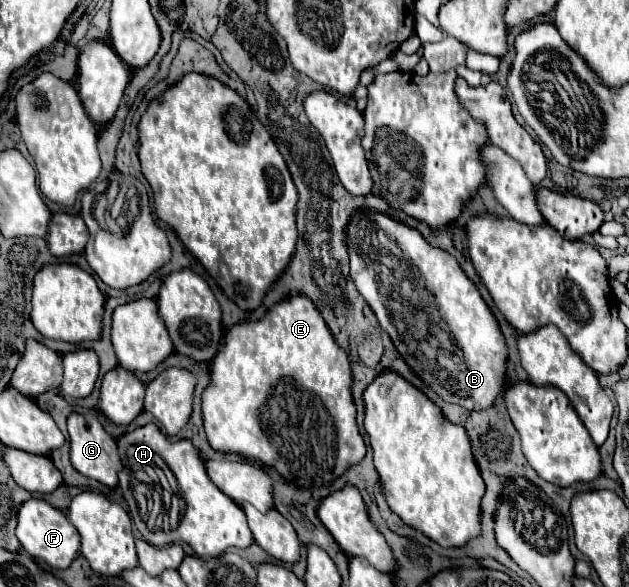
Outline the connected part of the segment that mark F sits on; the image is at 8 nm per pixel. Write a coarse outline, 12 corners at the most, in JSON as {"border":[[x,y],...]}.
{"border":[[43,499],[19,509],[17,537],[35,559],[67,569],[81,535]]}

